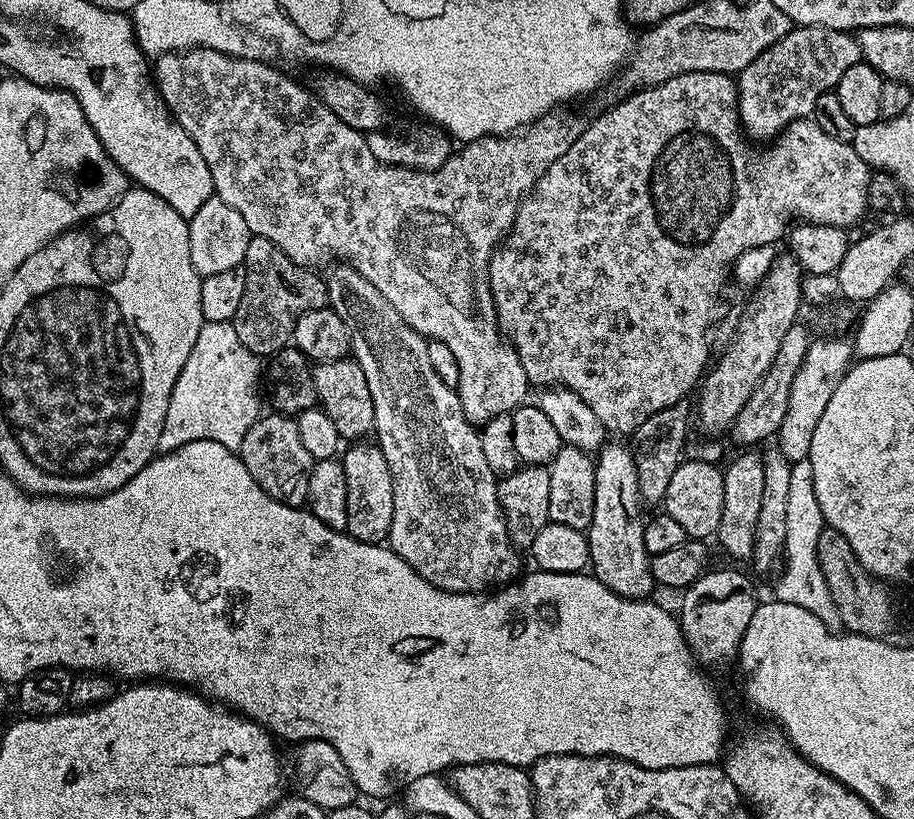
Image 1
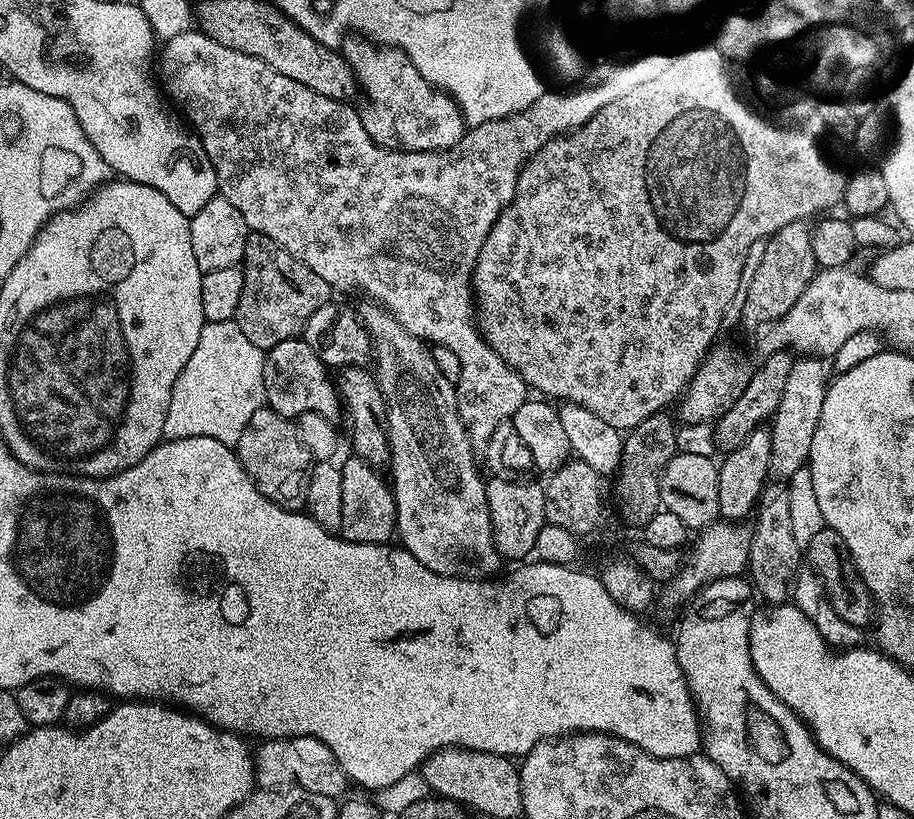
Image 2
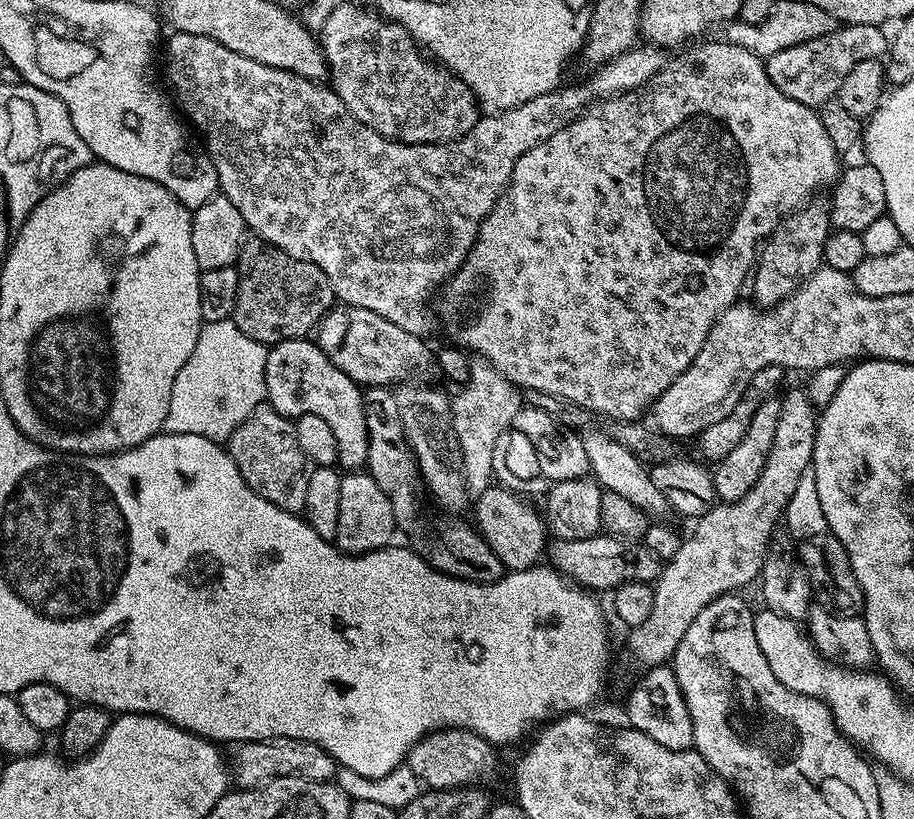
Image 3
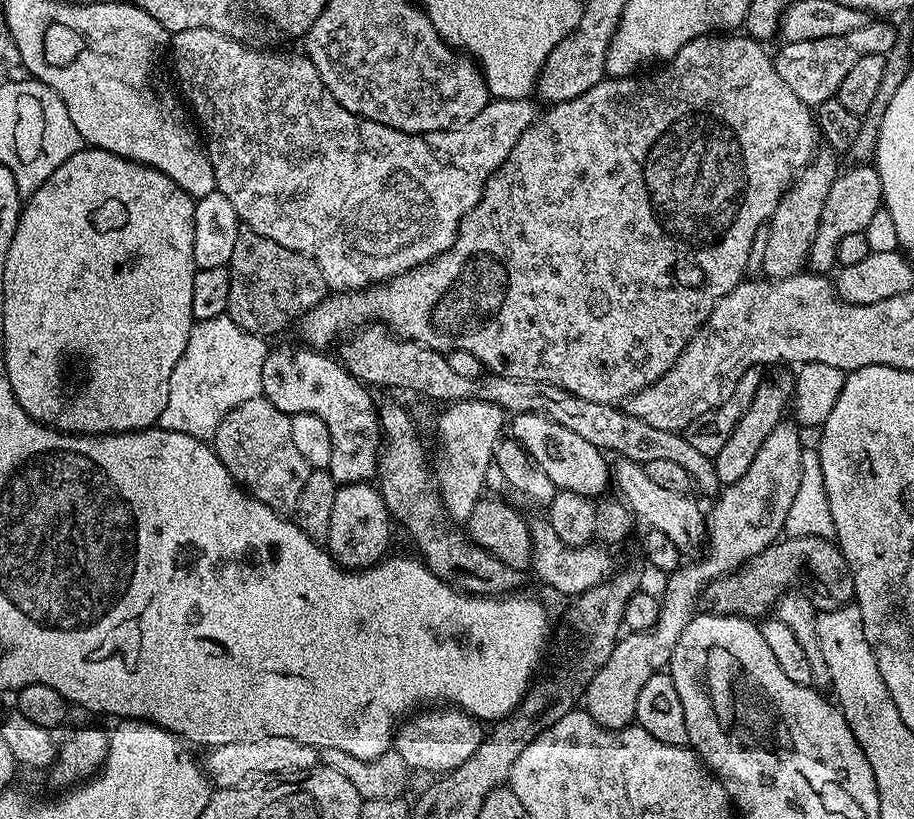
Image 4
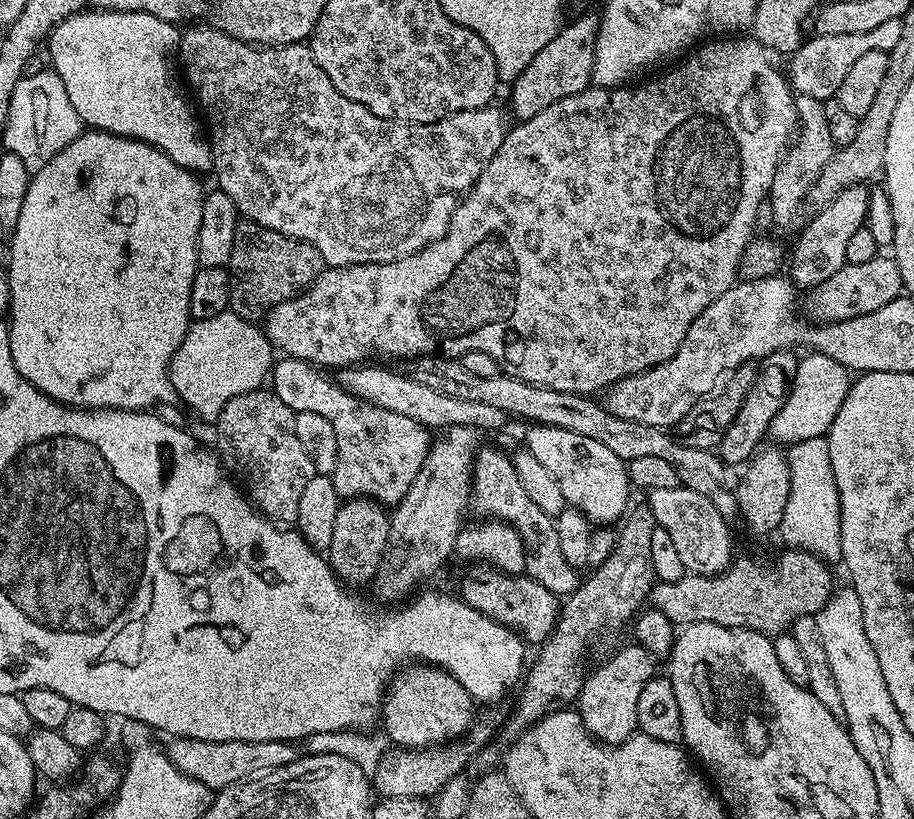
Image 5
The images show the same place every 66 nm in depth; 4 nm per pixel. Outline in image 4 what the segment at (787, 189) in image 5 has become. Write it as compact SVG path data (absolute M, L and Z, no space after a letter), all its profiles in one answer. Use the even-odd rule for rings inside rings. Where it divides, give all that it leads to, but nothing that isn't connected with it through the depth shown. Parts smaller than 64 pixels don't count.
M831 150L817 151L778 202L772 219L766 225L766 235L762 240L764 253L760 256L760 264L764 267L763 275L767 279L785 280L787 276L799 276L805 271L810 246L814 242L814 234L818 234L822 208L826 206L830 186L836 181L838 175L836 160L838 160L837 153Z

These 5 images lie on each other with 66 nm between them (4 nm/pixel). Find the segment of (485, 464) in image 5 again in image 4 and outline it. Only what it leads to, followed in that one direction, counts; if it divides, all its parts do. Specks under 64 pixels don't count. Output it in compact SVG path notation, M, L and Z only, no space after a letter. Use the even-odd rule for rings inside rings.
M546 518L532 520L532 563L531 571L536 571L536 576L548 588L553 588L556 592L561 592L567 598L581 596L586 590L598 586L602 581L608 579L614 571L612 556L607 547L599 543L584 544L581 548L576 548L572 544L562 542L558 538L558 533L554 531L554 526Z

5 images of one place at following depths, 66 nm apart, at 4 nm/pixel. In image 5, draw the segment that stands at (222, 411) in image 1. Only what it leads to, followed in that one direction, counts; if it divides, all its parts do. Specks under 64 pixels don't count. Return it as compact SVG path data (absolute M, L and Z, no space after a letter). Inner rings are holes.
M231 310L222 314L214 314L214 318L192 320L186 330L186 338L182 338L182 346L174 354L168 364L168 379L177 391L181 405L190 411L197 412L202 419L211 421L230 402L230 398L238 398L238 394L246 394L261 387L269 379L274 363L274 349L268 337L253 321L243 320Z

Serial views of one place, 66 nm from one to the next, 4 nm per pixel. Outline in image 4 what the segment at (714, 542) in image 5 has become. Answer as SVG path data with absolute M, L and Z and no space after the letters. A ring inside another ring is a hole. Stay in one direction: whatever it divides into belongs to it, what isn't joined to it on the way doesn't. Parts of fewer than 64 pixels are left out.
M617 459L611 465L610 476L615 487L616 484L620 487L619 495L624 504L631 509L635 519L641 525L648 524L644 526L651 526L655 531L666 534L666 538L670 538L670 542L674 542L674 546L678 546L682 554L692 554L688 552L705 543L706 512L692 501L691 495L674 494L674 490L665 490L664 487L657 486L647 476L644 465L633 460Z

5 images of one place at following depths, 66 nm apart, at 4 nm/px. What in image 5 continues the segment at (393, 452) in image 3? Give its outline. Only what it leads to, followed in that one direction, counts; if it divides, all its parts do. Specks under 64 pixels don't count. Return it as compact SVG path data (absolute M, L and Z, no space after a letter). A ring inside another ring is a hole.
M472 562L465 568L468 569L465 570L458 589L465 604L499 624L505 624L529 645L543 644L556 631L562 604L555 594L546 590L546 586L542 586L527 574L503 572L493 564Z

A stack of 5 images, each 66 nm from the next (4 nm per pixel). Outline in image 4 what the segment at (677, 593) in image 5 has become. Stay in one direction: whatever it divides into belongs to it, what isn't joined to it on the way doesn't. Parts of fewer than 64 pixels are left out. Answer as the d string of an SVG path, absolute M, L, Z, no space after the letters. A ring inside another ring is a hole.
M788 536L762 550L762 554L748 560L744 567L721 576L713 584L707 584L702 593L702 604L705 609L720 616L764 618L775 609L781 596L799 585L796 583L807 572L807 598L821 613L827 614L830 610L853 603L856 595L854 578L839 543L835 539Z

